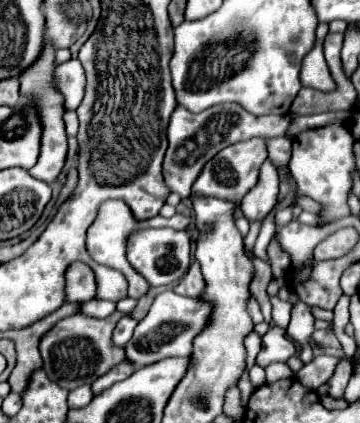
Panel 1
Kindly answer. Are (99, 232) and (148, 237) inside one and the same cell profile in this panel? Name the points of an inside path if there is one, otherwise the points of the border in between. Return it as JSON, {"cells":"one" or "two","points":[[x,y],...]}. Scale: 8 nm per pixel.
{"cells":"two","points":[[143,277],[128,263],[125,247],[125,238],[128,237],[128,233],[134,232],[136,229],[150,227],[171,227],[175,230],[187,231]]}

